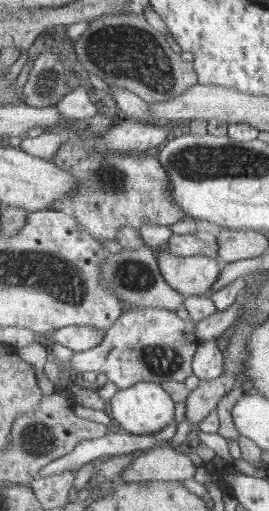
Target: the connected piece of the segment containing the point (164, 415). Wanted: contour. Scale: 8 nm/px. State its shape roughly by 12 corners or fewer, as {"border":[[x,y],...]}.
{"border":[[160,383],[111,389],[113,417],[132,434],[164,431],[177,400]]}

